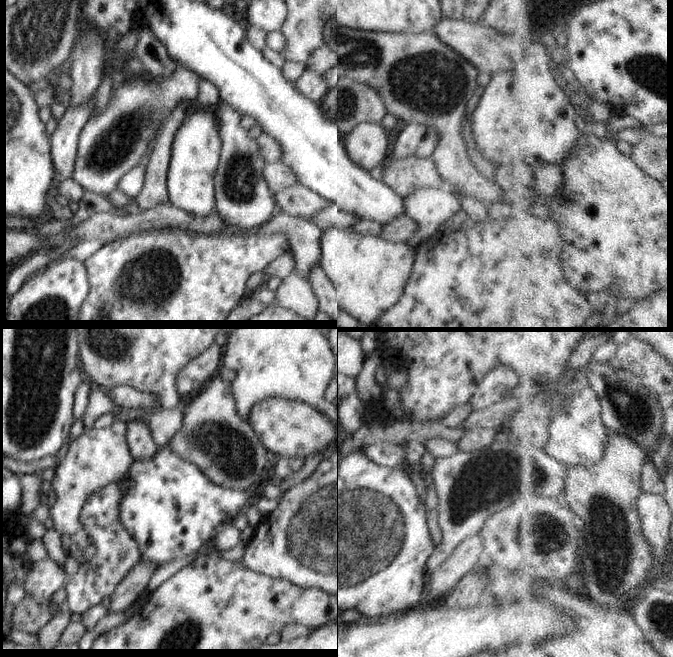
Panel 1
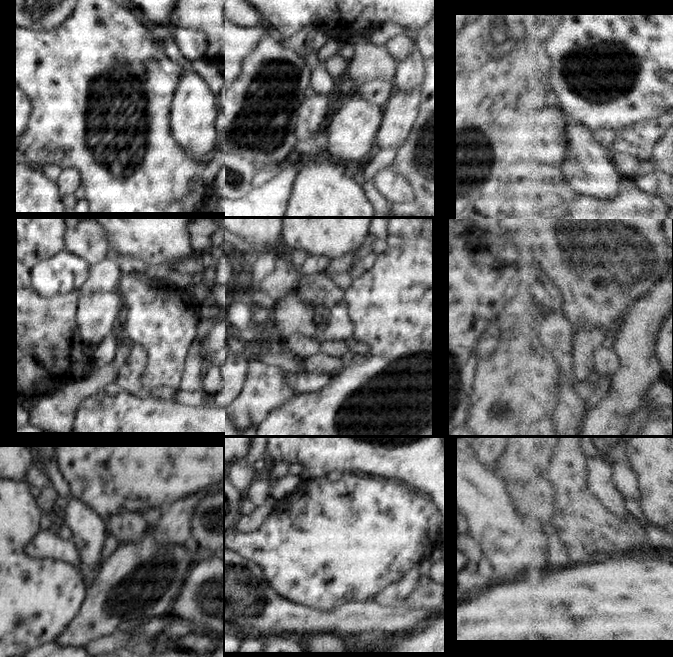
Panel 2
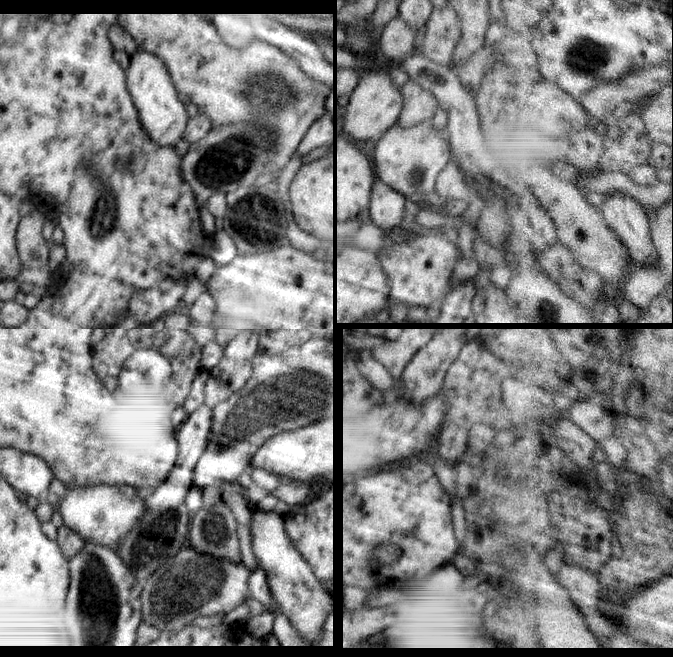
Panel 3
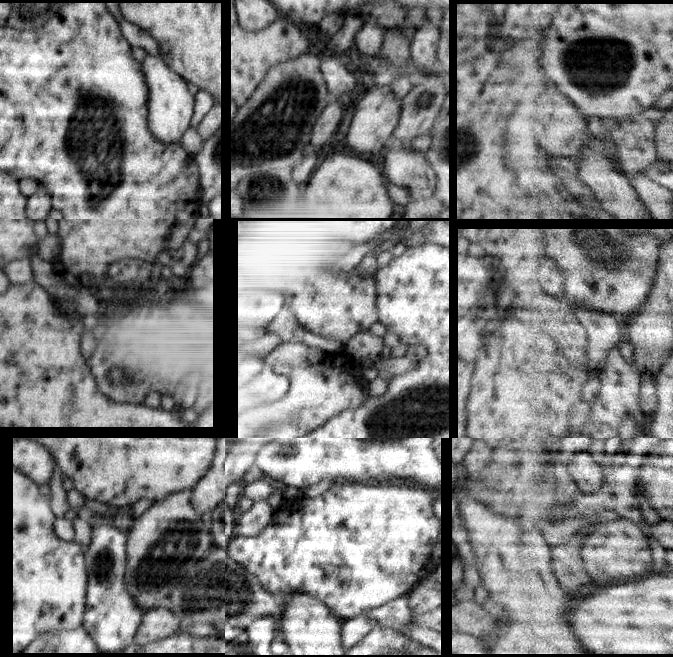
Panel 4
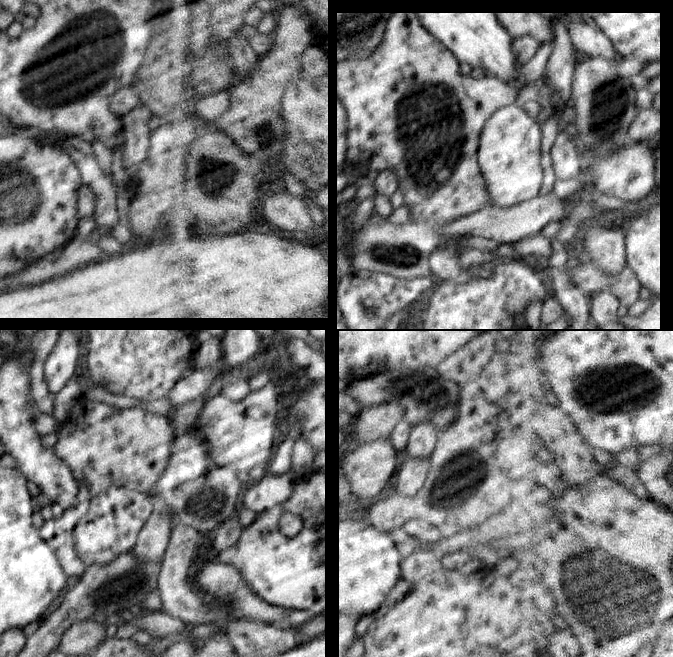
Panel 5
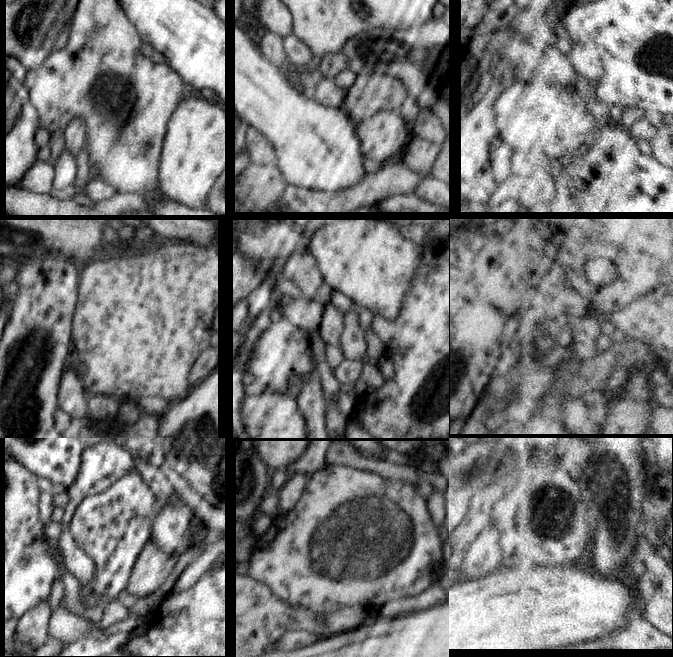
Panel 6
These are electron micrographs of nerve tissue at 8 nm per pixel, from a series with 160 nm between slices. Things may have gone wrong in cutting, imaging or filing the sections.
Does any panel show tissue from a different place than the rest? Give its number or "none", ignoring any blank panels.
none

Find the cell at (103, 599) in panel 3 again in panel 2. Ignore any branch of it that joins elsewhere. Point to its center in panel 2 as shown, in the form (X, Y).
(89, 532)

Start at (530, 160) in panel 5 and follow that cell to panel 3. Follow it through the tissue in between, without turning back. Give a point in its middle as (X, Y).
(165, 118)

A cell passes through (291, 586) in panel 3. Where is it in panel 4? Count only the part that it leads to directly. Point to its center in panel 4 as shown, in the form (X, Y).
(312, 633)

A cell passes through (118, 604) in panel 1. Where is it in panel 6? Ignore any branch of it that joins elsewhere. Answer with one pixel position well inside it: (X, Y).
(151, 568)

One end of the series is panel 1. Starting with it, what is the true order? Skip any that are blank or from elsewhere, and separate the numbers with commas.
1, 6, 5, 2, 4, 3

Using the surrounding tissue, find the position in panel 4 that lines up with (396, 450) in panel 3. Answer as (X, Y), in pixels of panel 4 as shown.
(382, 458)

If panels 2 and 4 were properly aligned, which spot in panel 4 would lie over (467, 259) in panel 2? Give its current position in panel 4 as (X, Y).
(477, 273)

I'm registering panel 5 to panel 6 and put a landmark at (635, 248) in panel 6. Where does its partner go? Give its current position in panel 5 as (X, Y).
(636, 584)

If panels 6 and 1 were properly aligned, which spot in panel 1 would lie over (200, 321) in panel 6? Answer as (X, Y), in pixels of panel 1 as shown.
(212, 311)

